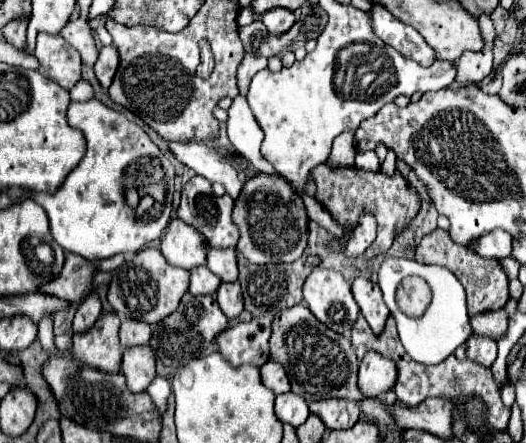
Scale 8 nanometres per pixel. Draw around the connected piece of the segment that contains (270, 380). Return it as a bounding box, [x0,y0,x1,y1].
[259,361,289,395]

